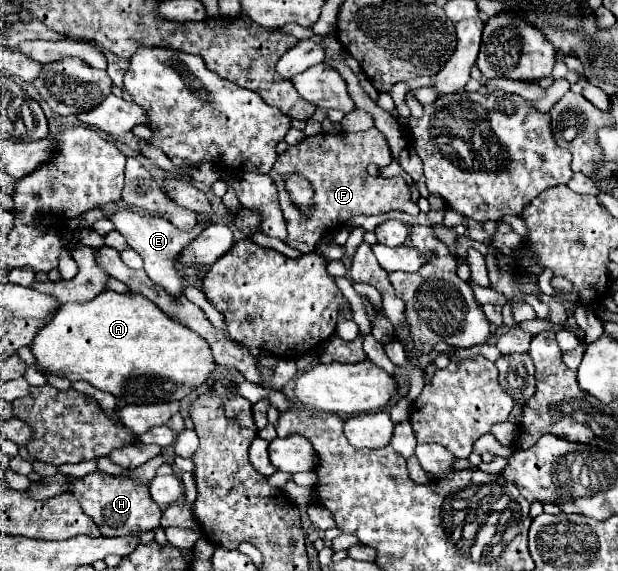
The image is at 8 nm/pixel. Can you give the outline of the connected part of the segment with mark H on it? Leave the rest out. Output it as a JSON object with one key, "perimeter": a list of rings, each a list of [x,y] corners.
{"perimeter":[[[94,471],[84,475],[82,479],[68,477],[68,491],[76,497],[84,513],[94,519],[94,523],[106,537],[142,533],[160,525],[162,509],[158,507],[158,503],[152,503],[148,485],[132,475],[108,475],[102,471]]]}

